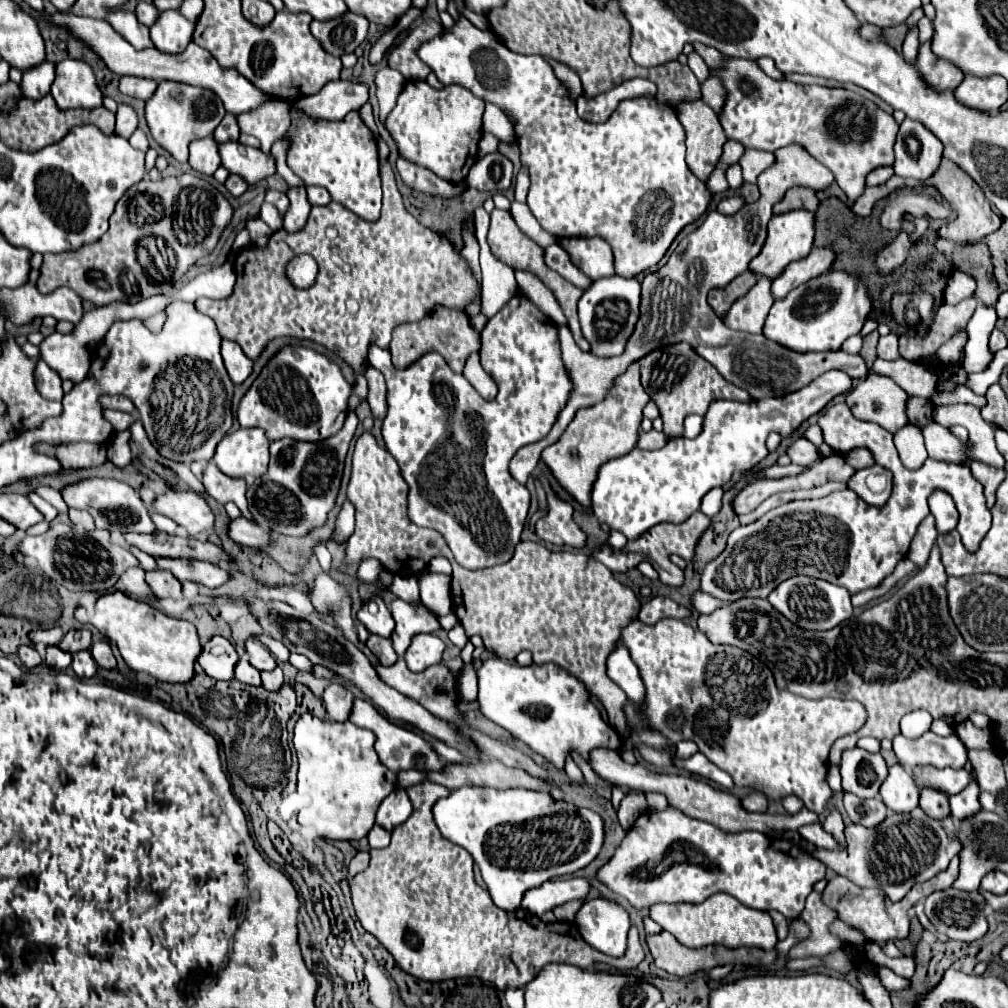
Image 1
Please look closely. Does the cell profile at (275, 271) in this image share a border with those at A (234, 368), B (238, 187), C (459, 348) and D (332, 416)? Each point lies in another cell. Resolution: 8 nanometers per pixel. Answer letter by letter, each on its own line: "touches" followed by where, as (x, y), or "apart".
A: touches (240, 347)
B: apart
C: touches (422, 319)
D: touches (349, 397)

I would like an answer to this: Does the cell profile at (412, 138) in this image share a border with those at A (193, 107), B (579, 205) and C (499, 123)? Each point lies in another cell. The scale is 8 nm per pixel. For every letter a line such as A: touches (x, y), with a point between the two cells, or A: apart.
A: apart
B: touches (466, 89)
C: touches (482, 116)

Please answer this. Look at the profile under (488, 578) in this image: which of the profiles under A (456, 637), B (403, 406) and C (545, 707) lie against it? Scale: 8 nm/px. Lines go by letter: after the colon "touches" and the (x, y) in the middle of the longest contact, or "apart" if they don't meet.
A: touches (464, 630)
B: touches (490, 566)
C: touches (568, 671)

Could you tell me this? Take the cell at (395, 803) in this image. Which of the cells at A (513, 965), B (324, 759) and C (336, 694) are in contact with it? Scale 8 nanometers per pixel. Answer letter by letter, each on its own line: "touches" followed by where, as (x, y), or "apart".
A: touches (410, 814)
B: touches (380, 804)
C: apart

